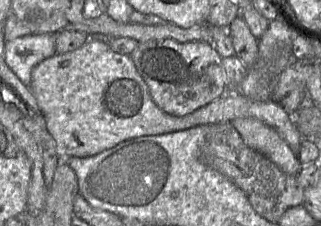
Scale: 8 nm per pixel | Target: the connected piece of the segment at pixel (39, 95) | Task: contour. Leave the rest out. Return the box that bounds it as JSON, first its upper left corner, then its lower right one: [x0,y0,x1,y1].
[30,37,302,163]

